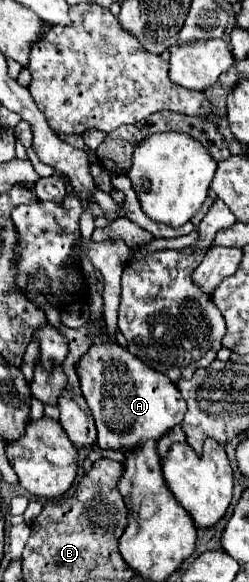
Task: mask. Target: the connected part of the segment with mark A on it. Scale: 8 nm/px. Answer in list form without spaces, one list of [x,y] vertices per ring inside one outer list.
[[[107,341],[107,347],[95,347],[95,351],[87,351],[81,359],[83,363],[77,363],[77,373],[83,397],[97,425],[101,449],[137,449],[147,441],[159,441],[183,421],[187,405],[175,383],[151,371],[143,361],[129,355],[127,349]]]

